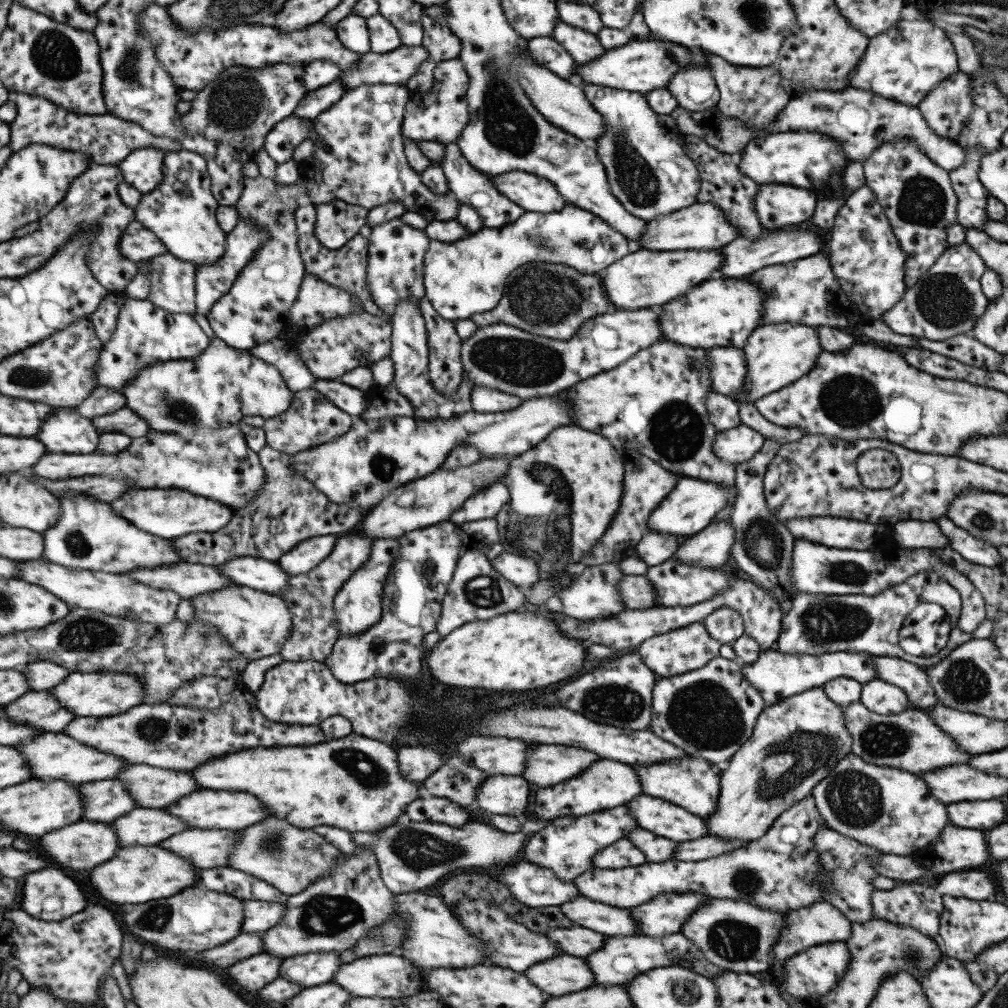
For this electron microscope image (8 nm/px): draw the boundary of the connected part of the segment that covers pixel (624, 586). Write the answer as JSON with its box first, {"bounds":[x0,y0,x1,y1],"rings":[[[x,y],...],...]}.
{"bounds":[618,575,658,610],"rings":[[[623,575],[618,582],[618,593],[624,608],[631,610],[651,608],[658,597],[654,593],[650,580],[647,580],[644,575]]]}

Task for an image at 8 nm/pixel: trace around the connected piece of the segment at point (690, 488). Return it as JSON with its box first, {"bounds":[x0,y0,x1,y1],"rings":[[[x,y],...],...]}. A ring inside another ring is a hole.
{"bounds":[646,477,735,539],"rings":[[[680,477],[670,494],[654,508],[646,527],[651,532],[675,534],[684,539],[703,530],[713,522],[712,518],[723,507],[731,506],[735,500],[735,486],[721,487],[715,483],[703,482],[697,478]]]}

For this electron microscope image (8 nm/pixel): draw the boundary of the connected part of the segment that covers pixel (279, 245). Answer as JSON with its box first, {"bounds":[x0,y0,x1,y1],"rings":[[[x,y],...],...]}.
{"bounds":[205,175,305,353],"rings":[[[261,175],[242,177],[242,183],[241,194],[234,204],[238,218],[246,216],[250,222],[262,226],[266,241],[237,273],[231,288],[211,305],[205,318],[215,337],[235,350],[249,353],[251,348],[275,339],[280,330],[291,326],[288,312],[305,269],[297,248],[294,214],[276,197],[276,183]]]}

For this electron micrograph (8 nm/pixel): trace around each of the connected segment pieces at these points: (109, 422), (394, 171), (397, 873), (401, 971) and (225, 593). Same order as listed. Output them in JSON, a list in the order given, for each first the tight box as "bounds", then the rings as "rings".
[{"bounds":[91,406,150,439],"rings":[[[124,406],[115,413],[91,418],[91,423],[102,433],[126,434],[132,439],[150,432],[146,420],[139,418],[130,407]]]},{"bounds":[305,84,459,223],"rings":[[[361,84],[347,89],[333,105],[312,119],[317,140],[309,162],[313,186],[305,187],[306,201],[317,205],[340,200],[370,209],[398,200],[407,212],[417,212],[429,223],[454,220],[459,202],[451,194],[433,194],[404,156],[400,126],[410,99],[411,92],[403,85]]]},{"bounds":[351,819,526,895],"rings":[[[398,819],[377,835],[351,833],[355,845],[370,846],[377,862],[381,881],[393,895],[409,893],[435,884],[447,872],[469,866],[509,866],[521,859],[526,834],[503,833],[485,823],[467,822],[461,828],[438,822],[411,822]]]},{"bounds":[330,952,427,999],"rings":[[[396,952],[364,956],[340,965],[330,982],[344,988],[353,997],[400,999],[427,987],[425,970]]]},{"bounds":[188,584,291,661],"rings":[[[233,584],[191,597],[188,601],[191,603],[194,618],[215,626],[217,633],[249,661],[277,654],[283,642],[291,636],[291,613],[279,595]]]}]

